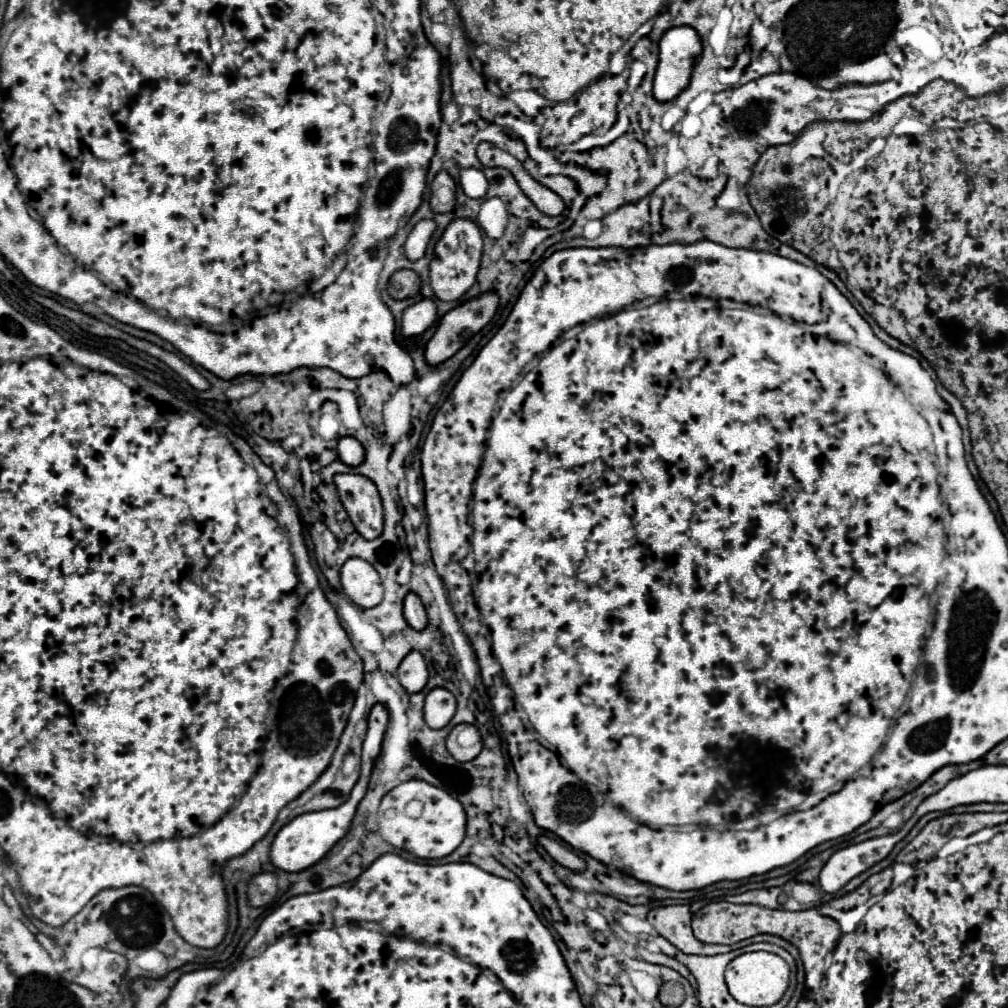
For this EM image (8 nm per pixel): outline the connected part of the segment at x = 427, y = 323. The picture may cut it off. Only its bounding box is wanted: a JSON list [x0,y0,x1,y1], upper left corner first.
[402,300,436,336]

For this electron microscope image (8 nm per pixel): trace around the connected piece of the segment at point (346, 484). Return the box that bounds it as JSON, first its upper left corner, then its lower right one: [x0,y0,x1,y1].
[334,474,382,540]

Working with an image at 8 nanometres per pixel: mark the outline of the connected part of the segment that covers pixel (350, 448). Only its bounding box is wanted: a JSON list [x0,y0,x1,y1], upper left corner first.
[336,436,364,466]

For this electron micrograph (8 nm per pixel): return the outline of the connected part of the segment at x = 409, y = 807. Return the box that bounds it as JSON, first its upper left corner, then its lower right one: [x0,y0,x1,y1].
[378,780,466,860]

